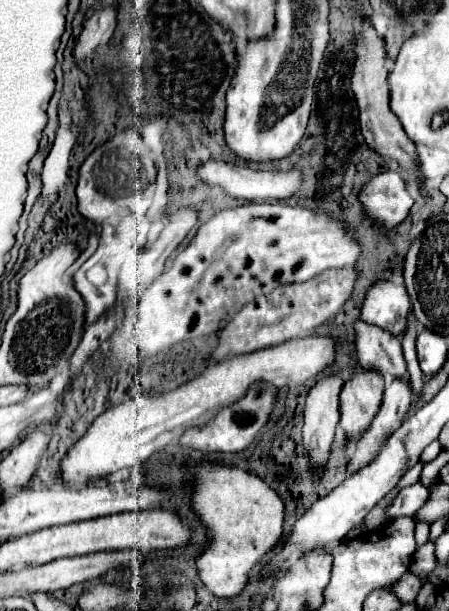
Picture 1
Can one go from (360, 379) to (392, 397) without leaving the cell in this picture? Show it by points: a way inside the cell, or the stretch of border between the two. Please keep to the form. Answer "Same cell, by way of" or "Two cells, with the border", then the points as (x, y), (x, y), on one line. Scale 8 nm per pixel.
Two cells, with the border (352, 441), (371, 425), (373, 418), (375, 418), (375, 416), (378, 414), (379, 408), (382, 406), (384, 385), (386, 385), (387, 380)

